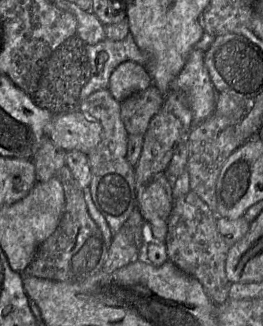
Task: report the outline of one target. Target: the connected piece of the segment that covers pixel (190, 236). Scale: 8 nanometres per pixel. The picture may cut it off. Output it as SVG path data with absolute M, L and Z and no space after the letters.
M194 192L173 202L171 213L167 219L167 235L165 245L168 261L172 262L185 274L198 280L206 294L216 305L228 300L231 282L225 271L227 253L230 246L217 229L216 214Z

